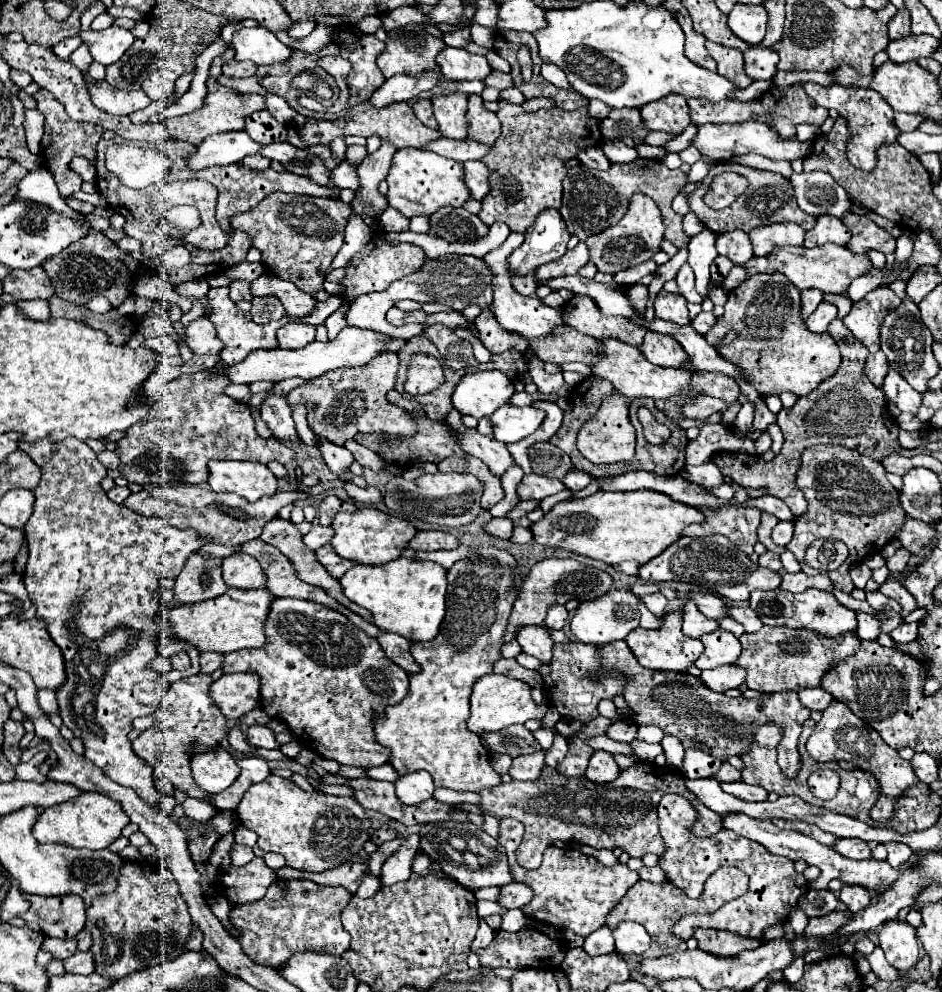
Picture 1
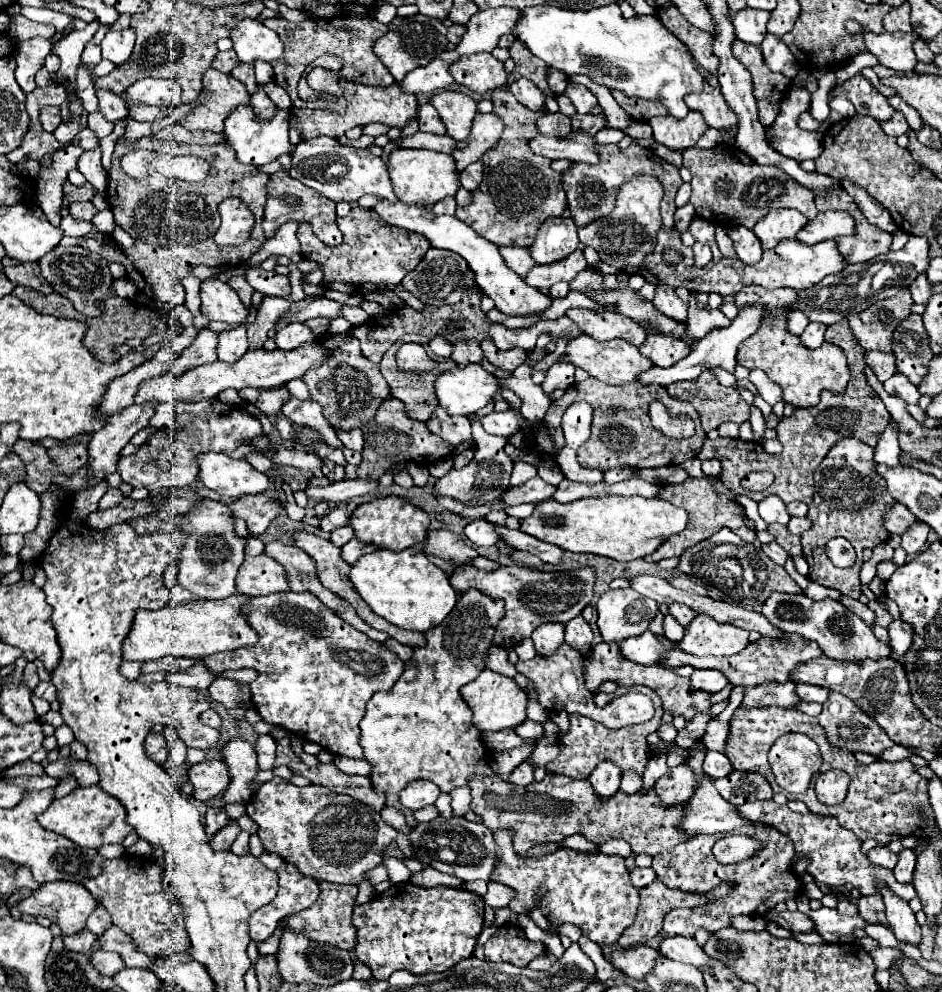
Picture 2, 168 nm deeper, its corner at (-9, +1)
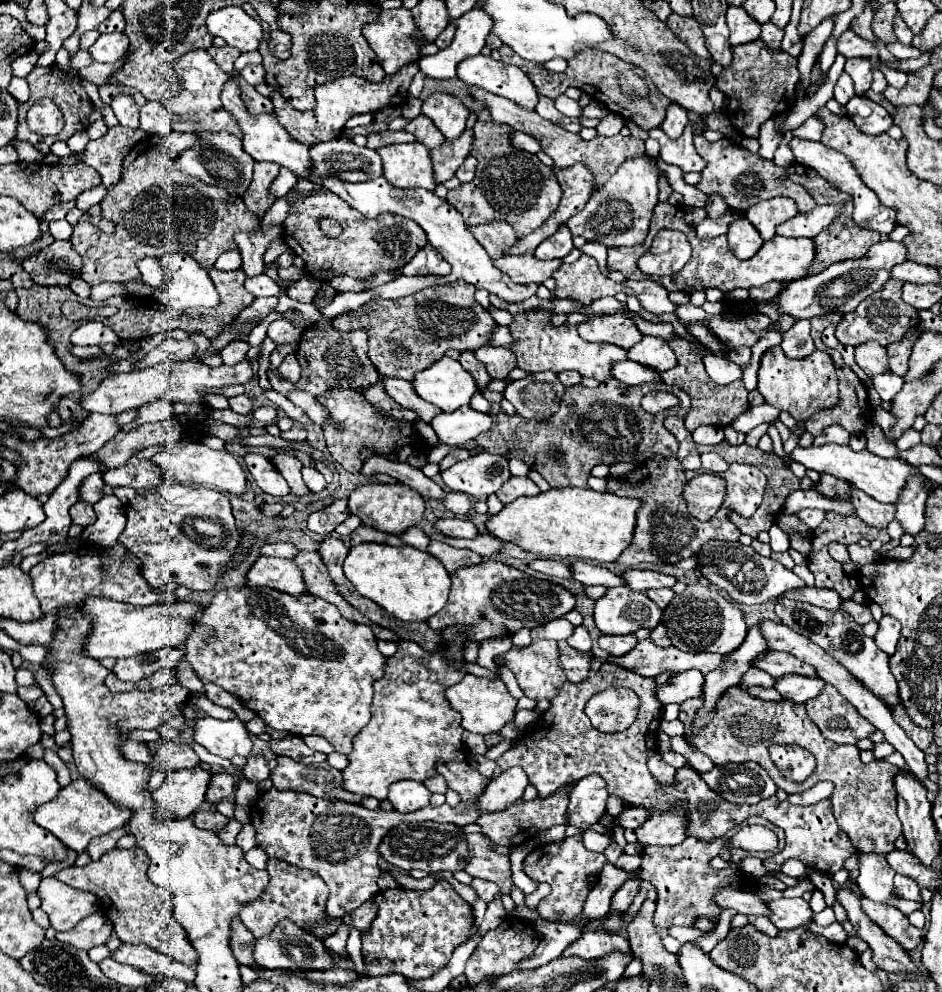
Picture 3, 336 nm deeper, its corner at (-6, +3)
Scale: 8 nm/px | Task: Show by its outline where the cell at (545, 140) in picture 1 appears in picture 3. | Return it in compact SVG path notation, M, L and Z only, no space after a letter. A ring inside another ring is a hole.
M489 109L479 111L473 131L475 145L471 155L479 161L475 179L449 191L447 201L463 215L467 227L505 221L515 229L519 239L533 233L547 221L561 201L561 187L555 179L553 167L543 165L537 155L515 149L511 145L513 129L505 123L493 123Z

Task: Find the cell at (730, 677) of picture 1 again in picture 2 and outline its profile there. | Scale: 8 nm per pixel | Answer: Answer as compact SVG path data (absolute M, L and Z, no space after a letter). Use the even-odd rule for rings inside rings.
M702 669L702 671L694 671L690 675L690 685L696 691L704 691L704 693L718 693L728 685L728 679L714 669Z

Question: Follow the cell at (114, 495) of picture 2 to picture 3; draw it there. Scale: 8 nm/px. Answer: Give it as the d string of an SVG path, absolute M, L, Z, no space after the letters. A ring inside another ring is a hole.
M89 475L89 479L85 479L85 483L81 485L81 501L87 501L91 505L97 503L103 497L103 487L103 475Z

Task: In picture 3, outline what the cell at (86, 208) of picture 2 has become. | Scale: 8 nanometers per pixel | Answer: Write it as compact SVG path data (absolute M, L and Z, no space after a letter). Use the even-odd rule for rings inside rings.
M59 203L59 205L53 205L47 215L43 217L43 221L57 221L57 219L65 219L65 215L75 207L75 203Z

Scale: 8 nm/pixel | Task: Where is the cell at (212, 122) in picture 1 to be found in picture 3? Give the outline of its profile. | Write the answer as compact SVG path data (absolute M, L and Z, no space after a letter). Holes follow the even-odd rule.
M191 51L185 57L173 61L173 69L181 83L181 95L177 99L165 101L167 109L171 109L177 115L185 113L213 113L221 109L221 91L225 83L229 81L229 75L225 75L207 55L207 51Z

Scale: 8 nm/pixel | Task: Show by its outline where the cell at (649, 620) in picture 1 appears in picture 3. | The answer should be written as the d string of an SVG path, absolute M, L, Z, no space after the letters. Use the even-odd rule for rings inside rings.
M657 625L657 627L653 629L653 633L651 633L651 639L653 639L657 645L661 645L661 647L669 647L669 645L671 645L671 639L669 639L669 635L667 635L665 625Z

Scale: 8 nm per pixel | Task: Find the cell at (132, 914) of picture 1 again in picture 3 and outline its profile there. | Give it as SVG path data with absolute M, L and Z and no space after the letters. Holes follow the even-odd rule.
M139 847L135 849L113 849L105 853L101 859L91 861L85 867L67 867L57 875L61 881L71 887L95 893L103 903L107 903L107 917L113 923L113 931L123 943L147 945L159 953L165 953L179 963L193 965L197 959L185 929L173 919L173 901L169 899L169 891L161 887L153 887L147 879L147 855Z

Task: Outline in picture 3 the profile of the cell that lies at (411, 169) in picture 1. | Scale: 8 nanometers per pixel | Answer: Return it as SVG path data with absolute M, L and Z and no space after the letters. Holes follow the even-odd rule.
M401 143L377 149L383 159L385 179L397 189L423 187L435 191L435 175L429 149L421 143Z

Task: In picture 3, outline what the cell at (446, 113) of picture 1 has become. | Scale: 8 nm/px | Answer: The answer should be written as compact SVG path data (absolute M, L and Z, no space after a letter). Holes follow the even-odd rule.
M433 93L423 101L423 115L427 115L447 139L457 139L465 131L469 109L449 93Z

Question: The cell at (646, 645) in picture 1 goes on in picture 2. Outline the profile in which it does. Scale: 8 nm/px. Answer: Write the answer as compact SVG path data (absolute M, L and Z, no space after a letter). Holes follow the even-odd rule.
M644 631L638 637L630 637L628 641L620 641L618 647L622 657L628 657L640 665L658 665L660 657L666 653L662 643L650 631Z

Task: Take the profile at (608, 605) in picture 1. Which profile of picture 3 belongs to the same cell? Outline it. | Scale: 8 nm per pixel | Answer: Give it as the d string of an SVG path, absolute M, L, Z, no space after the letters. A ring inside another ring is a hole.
M629 587L607 589L607 593L595 601L595 623L603 635L629 635L641 627L653 629L659 623L661 615L663 611L645 593L633 591Z

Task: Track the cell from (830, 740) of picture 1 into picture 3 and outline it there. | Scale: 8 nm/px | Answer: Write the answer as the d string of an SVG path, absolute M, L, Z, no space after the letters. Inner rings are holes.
M831 683L823 687L817 699L807 703L807 715L825 739L839 745L857 745L857 741L875 733L873 723L859 715L857 709Z

